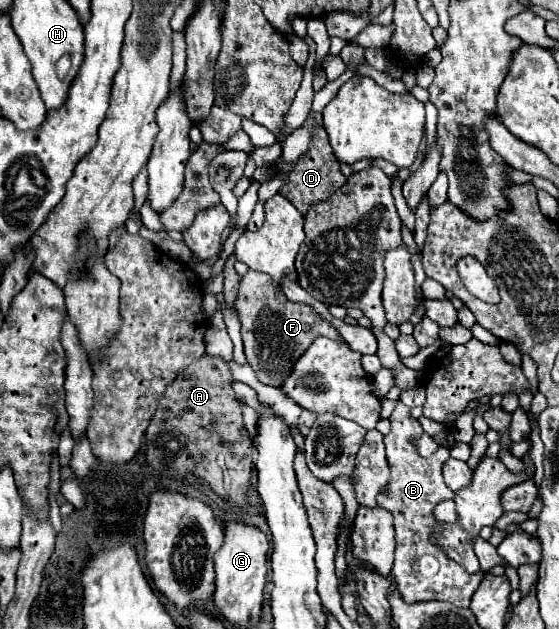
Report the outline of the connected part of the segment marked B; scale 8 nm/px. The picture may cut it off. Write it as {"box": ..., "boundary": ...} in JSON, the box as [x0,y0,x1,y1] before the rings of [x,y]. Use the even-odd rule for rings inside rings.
{"box":[379,403,483,607],"boundary":[[[403,403],[395,405],[391,413],[391,433],[385,437],[385,451],[387,463],[391,469],[391,481],[387,485],[389,493],[379,493],[379,507],[387,509],[393,515],[393,529],[395,529],[395,565],[391,571],[391,581],[403,595],[407,603],[419,601],[449,601],[457,607],[469,607],[473,593],[477,591],[483,573],[467,573],[449,557],[435,557],[439,561],[439,569],[433,577],[425,577],[419,567],[419,559],[423,555],[431,555],[431,535],[439,521],[435,519],[433,511],[439,501],[455,499],[455,493],[443,481],[443,463],[450,457],[450,451],[440,446],[431,457],[419,457],[417,449],[409,443],[409,439],[417,433],[423,433],[417,419],[409,417],[409,407]]]}

